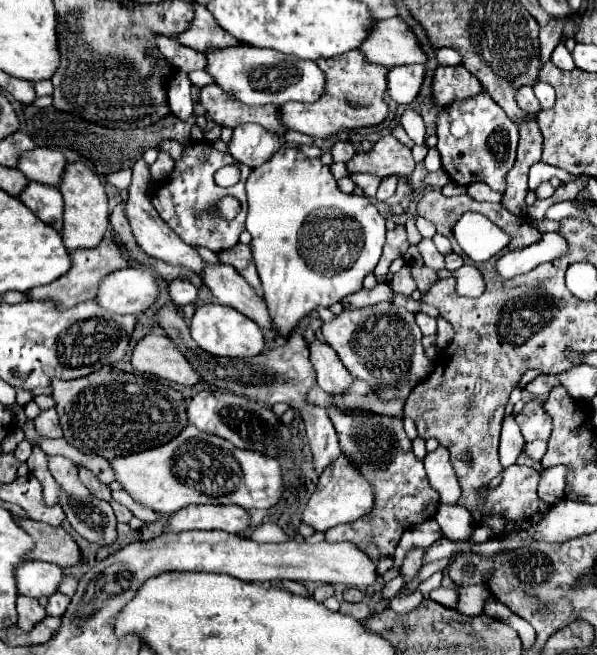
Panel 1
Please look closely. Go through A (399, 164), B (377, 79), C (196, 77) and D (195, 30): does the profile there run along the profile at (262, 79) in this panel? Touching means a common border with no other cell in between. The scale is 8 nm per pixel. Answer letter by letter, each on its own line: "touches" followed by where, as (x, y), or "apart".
A: apart
B: touches (316, 100)
C: touches (211, 75)
D: touches (223, 48)

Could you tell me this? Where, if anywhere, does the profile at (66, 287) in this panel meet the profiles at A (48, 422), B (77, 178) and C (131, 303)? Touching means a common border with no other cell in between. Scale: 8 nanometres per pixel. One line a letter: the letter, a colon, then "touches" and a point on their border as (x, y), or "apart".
A: apart
B: touches (87, 248)
C: touches (109, 274)

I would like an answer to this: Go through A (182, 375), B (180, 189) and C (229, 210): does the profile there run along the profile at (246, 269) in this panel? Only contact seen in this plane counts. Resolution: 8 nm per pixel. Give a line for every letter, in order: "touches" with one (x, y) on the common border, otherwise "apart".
A: apart
B: touches (228, 248)
C: apart

